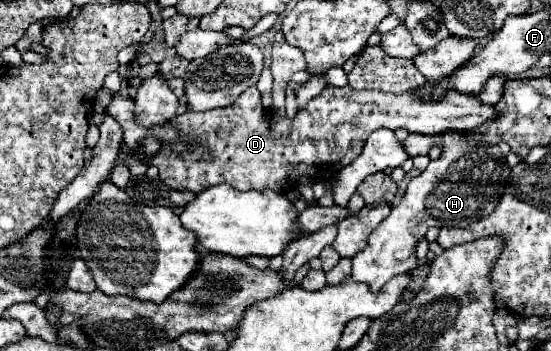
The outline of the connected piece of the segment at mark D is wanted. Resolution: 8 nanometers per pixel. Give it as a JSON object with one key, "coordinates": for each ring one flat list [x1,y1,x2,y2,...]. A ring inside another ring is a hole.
{"coordinates":[[256,86,248,88,232,106,224,110,208,110,208,112,184,112,164,126,146,130,136,124,134,112,126,110,126,106,134,106,134,98,130,96,112,96,106,112,116,118,124,128,124,144,136,150,140,138,144,134,160,136,166,146,172,148,176,134,196,134,200,140,192,152,184,152,178,156,162,154,160,158,152,158,146,164,152,164,160,170,160,180,176,190,202,192,214,184,226,182,238,190,276,190,286,192,298,180,298,176,308,176,312,180,332,180,336,174,348,166,362,150,366,138,378,130,398,130,404,128,412,134,444,134,444,132,468,132,476,126,494,120,498,114,492,106,482,104,476,96,464,94,448,94,444,102,416,102,416,98,408,98,404,94,390,94,382,90,362,90,356,92,350,86,334,88,326,86,316,100,310,102,308,108,300,110,292,120,278,118,272,112,264,112,262,98],[224,138,226,148,222,152,212,152,212,144]]}

